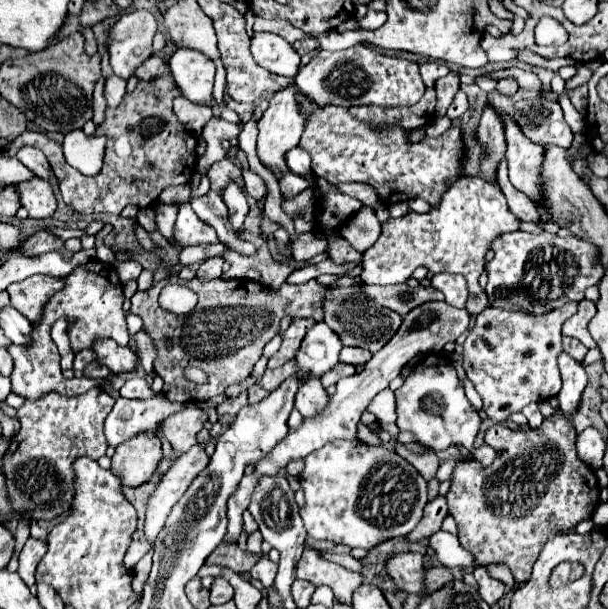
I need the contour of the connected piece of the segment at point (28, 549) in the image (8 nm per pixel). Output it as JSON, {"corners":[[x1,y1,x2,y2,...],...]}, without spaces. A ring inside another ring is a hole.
{"corners":[[29,537,27,543,25,543,25,547,23,547,23,551,19,553,19,569,17,569,17,575,23,579,23,583,27,587,35,585,35,569,39,565,41,557,45,555,45,551,47,551,47,545,45,543]]}

